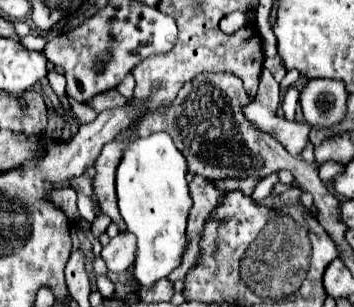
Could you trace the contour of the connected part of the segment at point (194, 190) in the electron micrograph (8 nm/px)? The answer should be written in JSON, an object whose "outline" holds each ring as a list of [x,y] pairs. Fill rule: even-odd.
{"outline":[[[194,176],[194,180],[190,182],[190,196],[192,196],[192,208],[190,208],[190,220],[188,220],[188,226],[186,226],[188,246],[186,246],[186,252],[182,256],[182,264],[178,268],[174,268],[174,272],[170,272],[170,276],[168,276],[170,282],[176,282],[176,280],[184,278],[186,272],[196,264],[202,224],[204,224],[208,212],[224,196],[224,192],[216,190],[214,182],[206,182],[206,178],[202,178],[202,176]]]}

